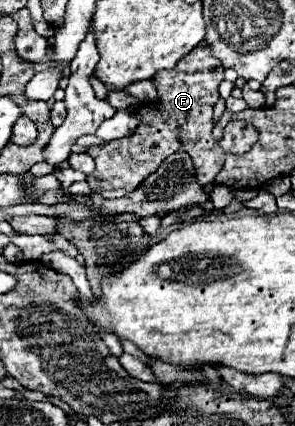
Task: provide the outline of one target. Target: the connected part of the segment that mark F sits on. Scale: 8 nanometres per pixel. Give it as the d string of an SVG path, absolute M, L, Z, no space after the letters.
M203 41L199 43L189 55L185 55L173 69L159 71L153 77L153 83L159 91L159 101L153 103L153 109L137 109L137 117L141 119L141 125L131 133L129 137L109 141L101 147L89 147L89 155L95 159L97 167L87 177L87 183L93 193L103 195L105 199L115 199L131 193L137 189L145 177L149 177L157 167L177 151L187 151L195 165L195 177L201 185L211 183L217 173L221 171L225 163L227 153L243 153L253 147L257 139L257 131L253 125L247 129L245 137L245 149L243 145L237 145L237 149L231 149L227 141L213 139L213 107L219 97L219 83L225 79L223 75L225 67L221 61L217 61L209 45Z

